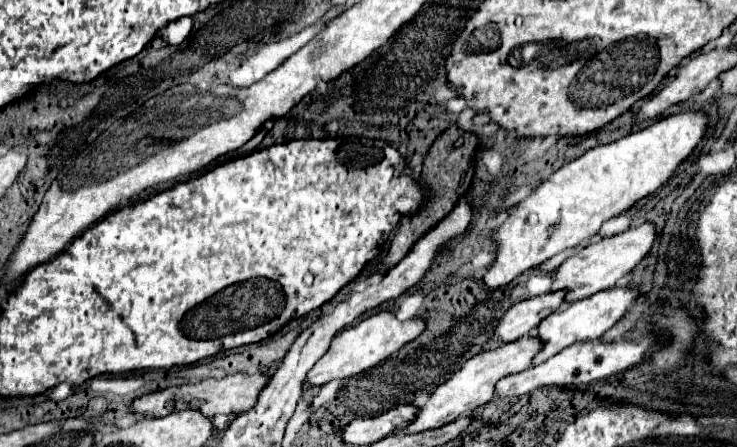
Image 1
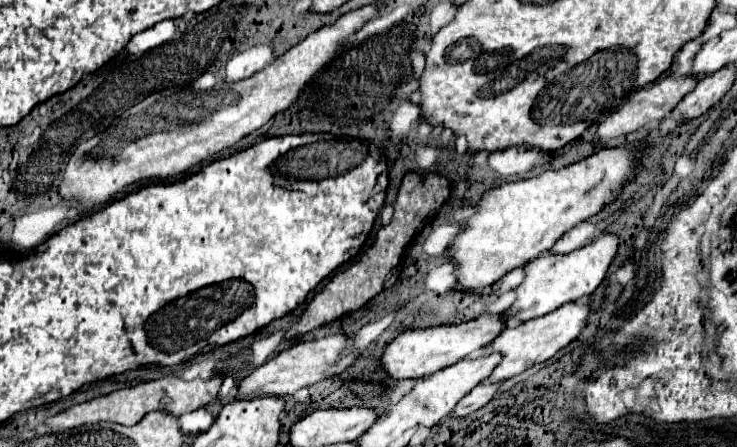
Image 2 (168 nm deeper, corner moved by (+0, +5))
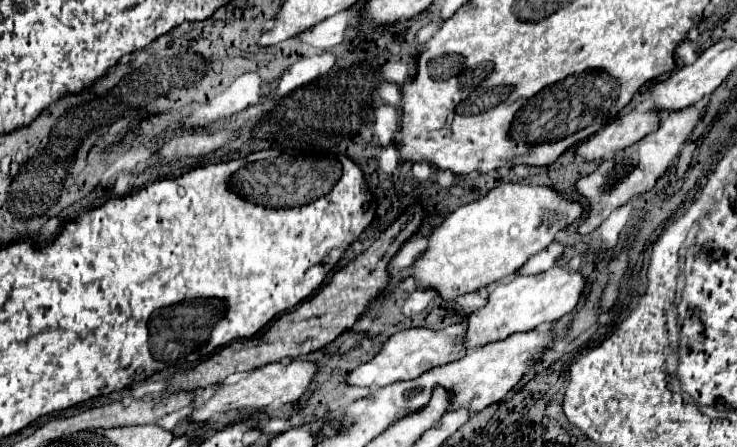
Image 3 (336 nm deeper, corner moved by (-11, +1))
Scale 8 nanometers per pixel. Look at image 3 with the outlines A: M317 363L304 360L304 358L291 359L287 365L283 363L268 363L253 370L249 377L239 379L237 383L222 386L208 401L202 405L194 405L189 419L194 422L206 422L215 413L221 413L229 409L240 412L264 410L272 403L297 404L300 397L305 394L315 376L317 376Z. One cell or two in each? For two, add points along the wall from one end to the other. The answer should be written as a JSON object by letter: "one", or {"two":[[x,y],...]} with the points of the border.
{"A":"one"}

